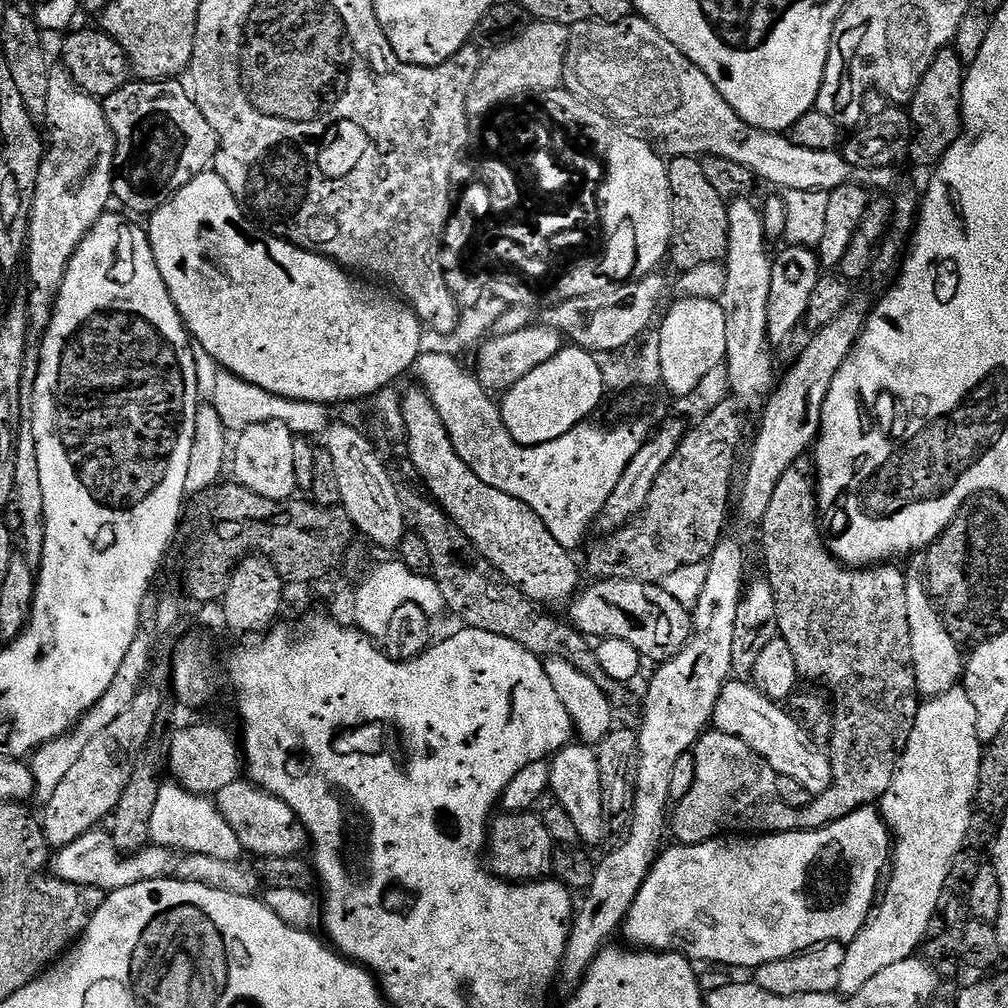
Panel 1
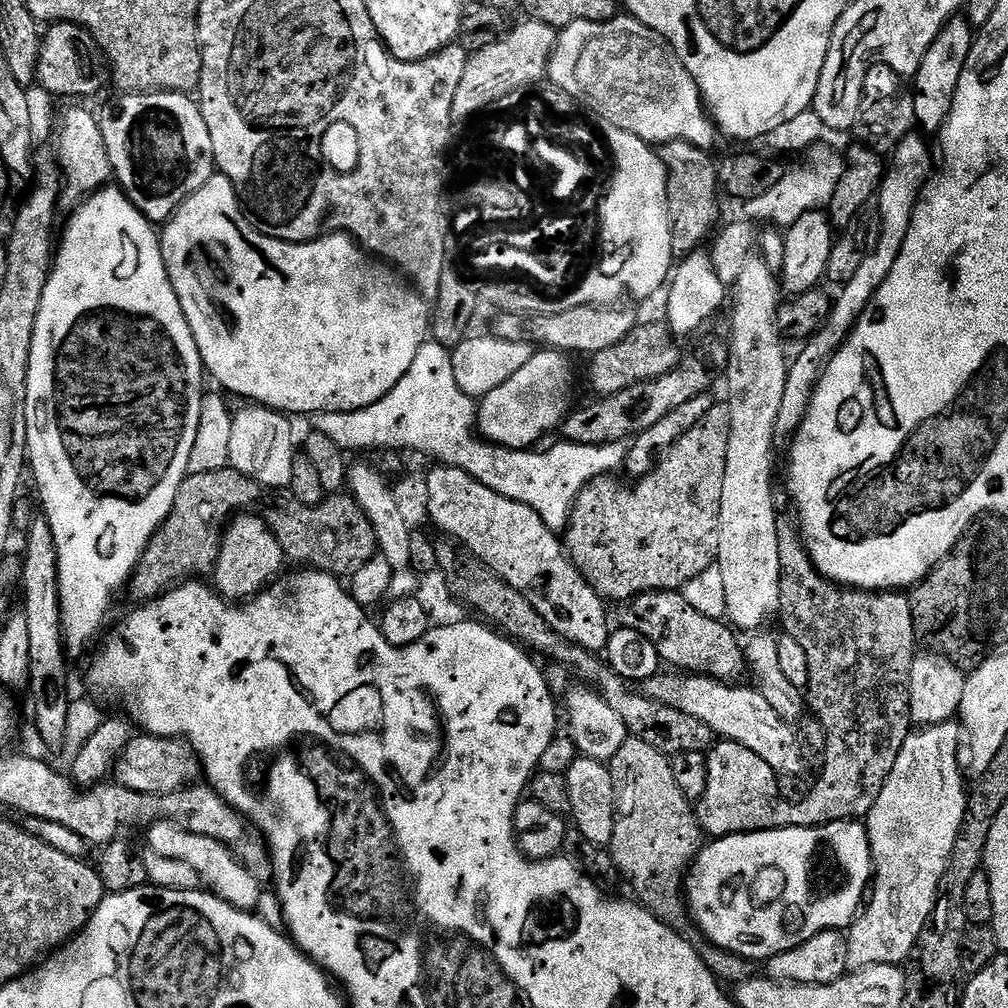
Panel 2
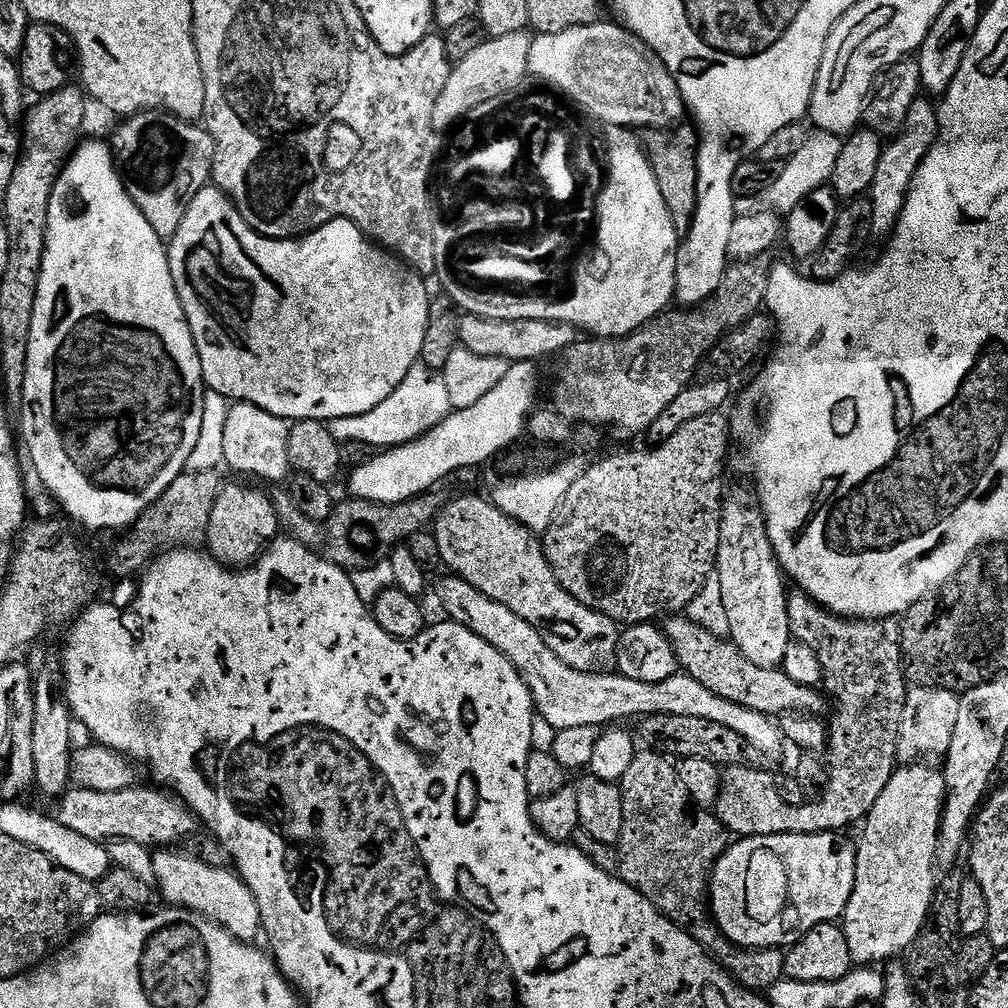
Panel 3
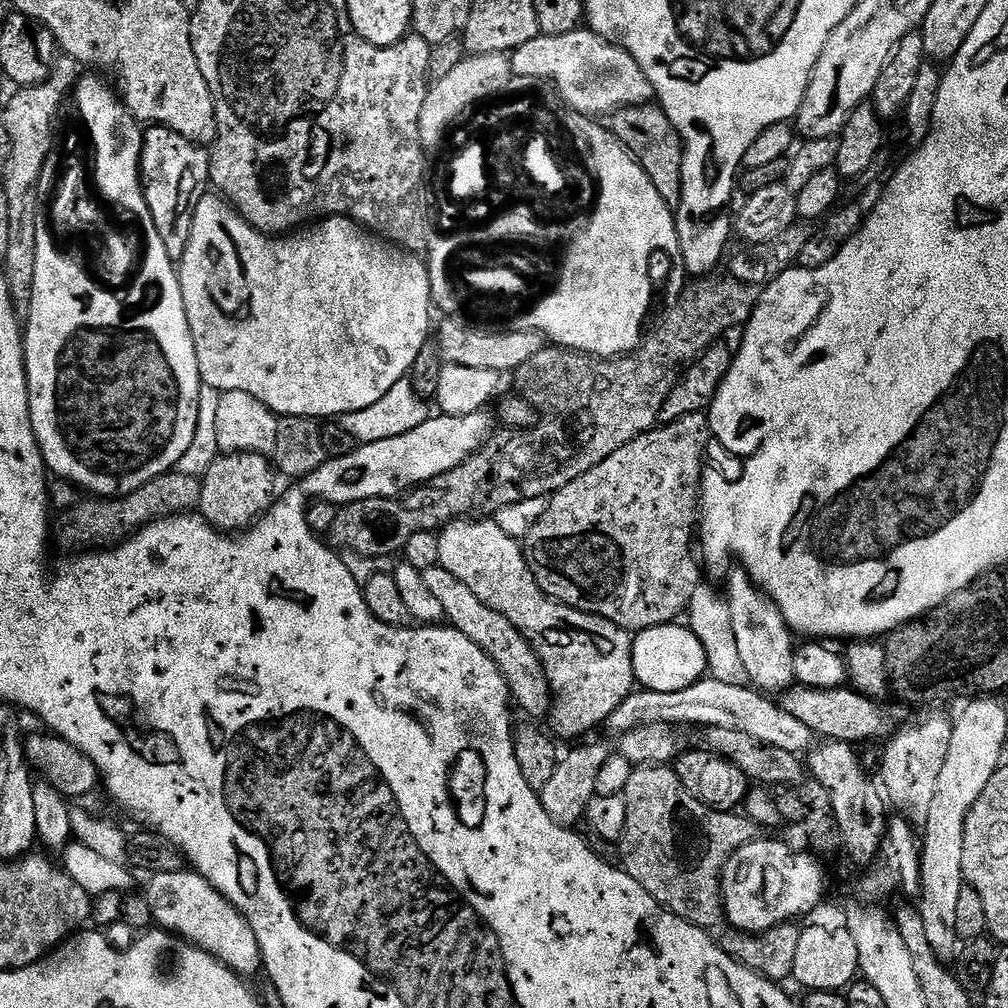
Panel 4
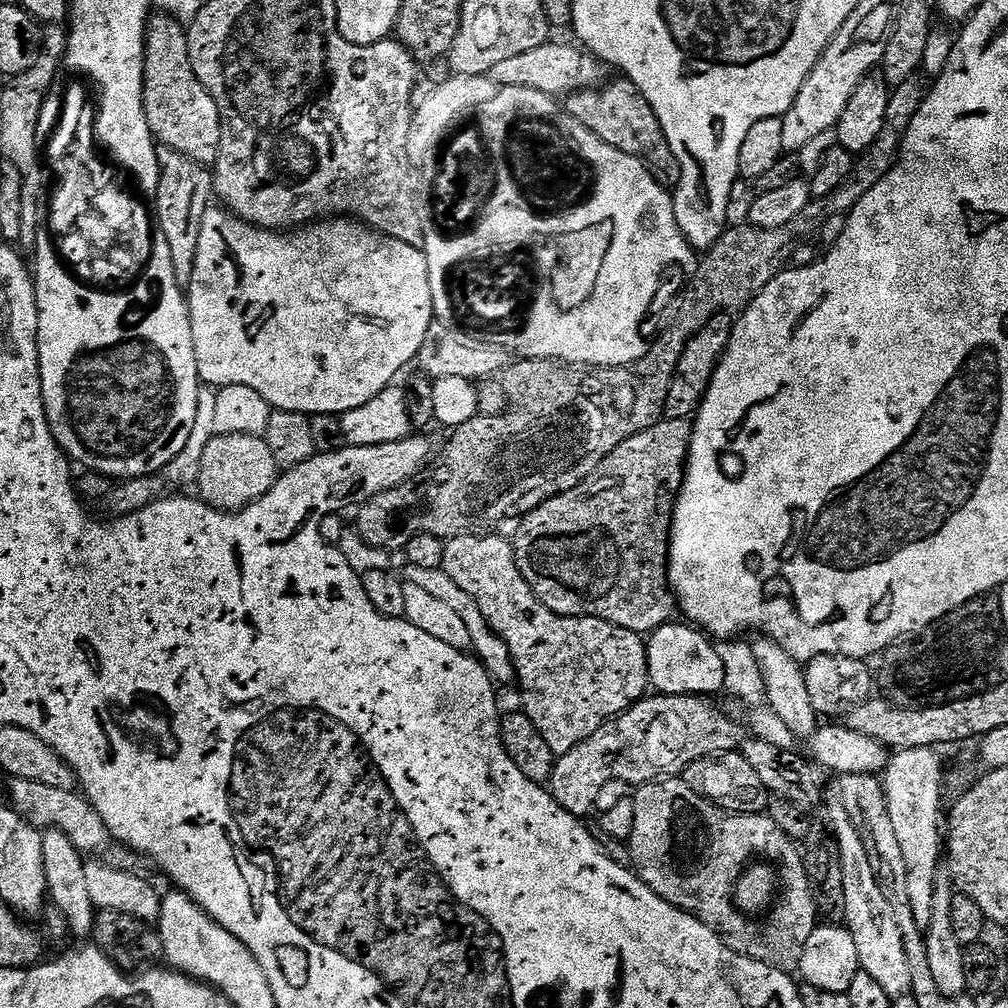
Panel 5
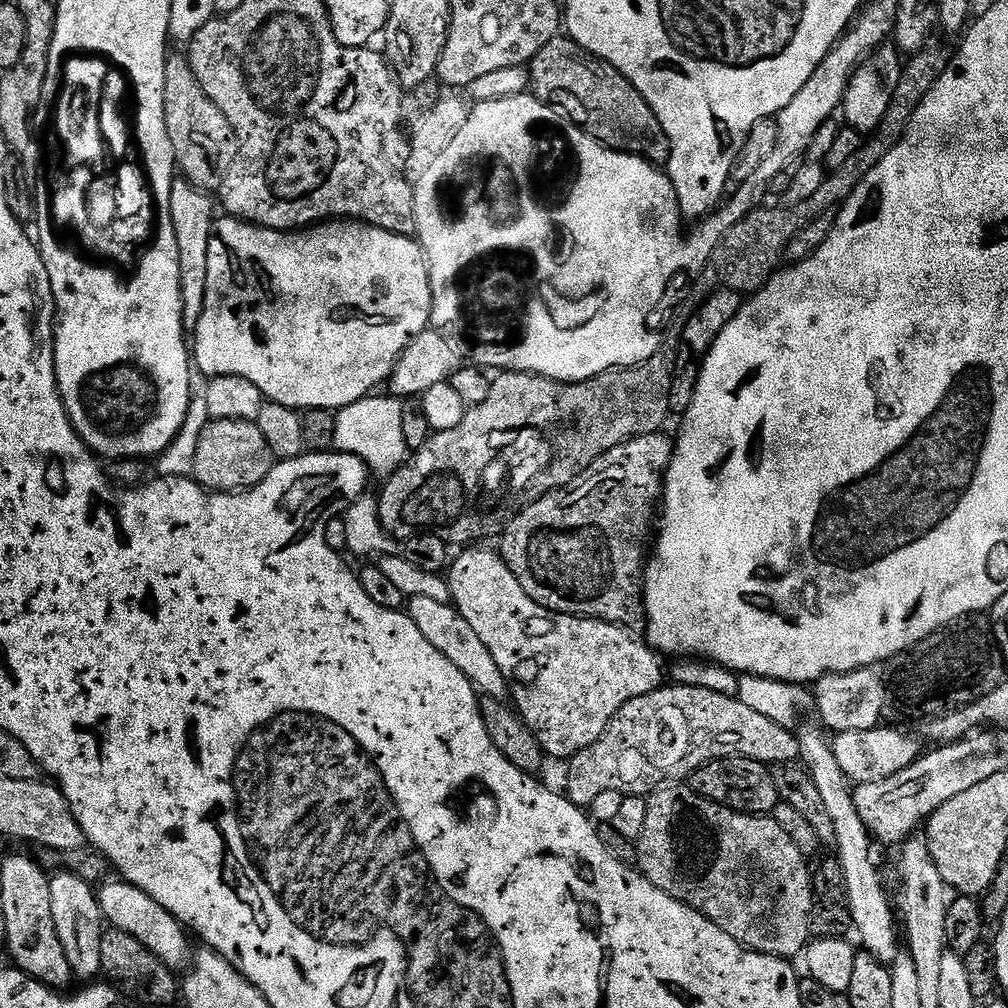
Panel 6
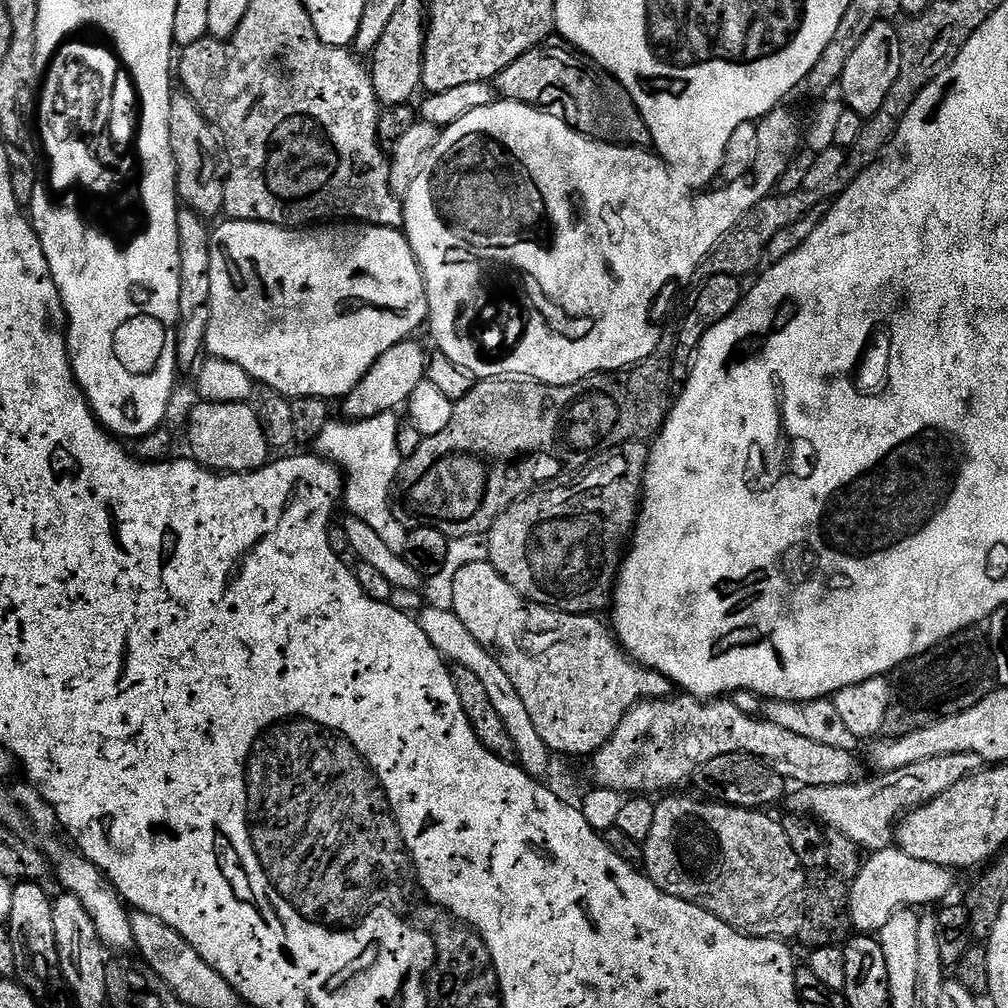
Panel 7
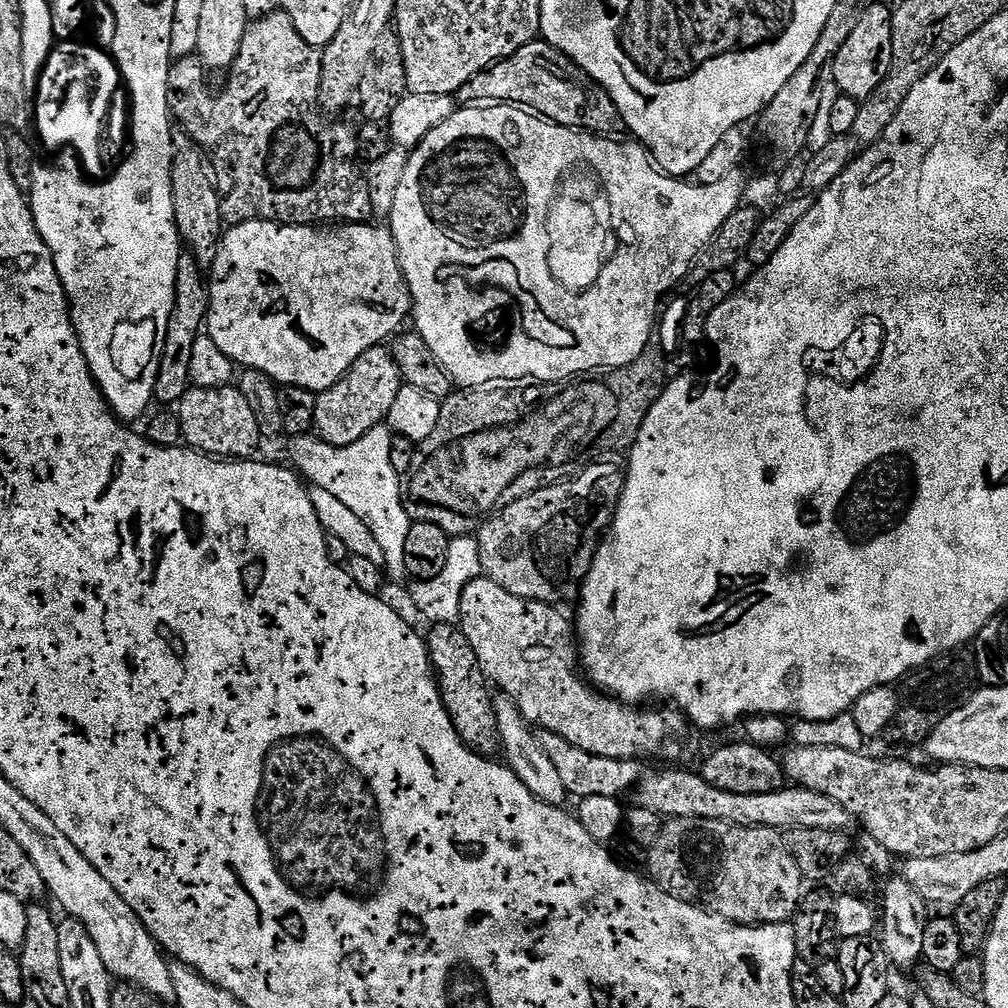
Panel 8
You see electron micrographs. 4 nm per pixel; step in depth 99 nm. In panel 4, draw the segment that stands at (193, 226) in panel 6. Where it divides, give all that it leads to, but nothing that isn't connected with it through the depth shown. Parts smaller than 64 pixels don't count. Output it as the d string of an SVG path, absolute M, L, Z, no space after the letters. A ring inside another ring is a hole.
M152 126L144 132L144 149L140 155L144 199L146 206L150 206L150 214L154 214L154 226L158 226L166 254L170 254L173 262L179 262L186 254L194 214L198 202L209 191L211 174L212 158L207 147L190 142L169 128Z

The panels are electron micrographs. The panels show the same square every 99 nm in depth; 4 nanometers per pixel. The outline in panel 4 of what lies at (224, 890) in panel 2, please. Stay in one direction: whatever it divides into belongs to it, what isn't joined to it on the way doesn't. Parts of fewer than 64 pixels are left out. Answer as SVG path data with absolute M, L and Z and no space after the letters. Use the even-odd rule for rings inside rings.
M181 870L158 874L147 882L146 899L152 911L152 919L163 931L187 940L203 952L209 952L239 976L251 978L256 971L261 971L260 947L258 938L254 938L254 930L243 914L230 901L225 900L218 889L210 886L206 878L199 876L195 870Z

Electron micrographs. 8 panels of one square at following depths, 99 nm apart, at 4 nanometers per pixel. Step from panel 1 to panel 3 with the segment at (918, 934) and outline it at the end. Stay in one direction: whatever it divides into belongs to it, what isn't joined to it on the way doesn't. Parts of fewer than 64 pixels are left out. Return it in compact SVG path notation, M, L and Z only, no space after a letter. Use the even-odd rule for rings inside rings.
M908 762L903 766L897 767L896 772L890 778L890 782L886 782L886 790L882 790L882 798L878 798L878 802L874 802L874 806L869 810L866 819L863 821L862 829L864 828L864 833L861 834L860 840L858 839L858 843L856 844L856 869L854 870L854 884L853 890L850 894L850 900L848 905L846 906L846 910L844 911L844 915L842 917L842 927L844 929L844 933L846 934L846 946L850 946L850 954L852 955L853 961L857 965L860 966L876 966L879 965L879 960L884 960L883 962L891 961L893 958L899 957L896 956L899 952L907 953L909 949L911 949L912 943L918 938L918 934L924 929L924 925L928 923L930 919L930 913L934 908L934 899L937 897L938 890L938 875L936 876L936 872L938 873L938 865L936 863L936 851L938 850L938 838L940 837L940 819L942 818L942 814L944 813L944 793L946 791L944 787L944 773L941 771L939 767L931 768L931 763L928 762Z

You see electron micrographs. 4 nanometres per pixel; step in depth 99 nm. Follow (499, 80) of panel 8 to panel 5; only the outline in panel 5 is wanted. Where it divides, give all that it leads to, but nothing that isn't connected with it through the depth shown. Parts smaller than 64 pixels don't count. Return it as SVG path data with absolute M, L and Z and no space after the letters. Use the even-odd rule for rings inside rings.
M609 79L603 86L571 93L567 97L568 104L566 100L566 111L575 120L582 122L586 130L598 134L602 142L614 146L614 150L622 150L622 154L630 154L644 161L649 169L655 170L661 177L668 176L669 185L676 185L680 181L678 158L674 158L674 150L670 150L670 142L666 142L658 114L654 114L650 102L646 102L642 90L638 90L632 80L619 79Z

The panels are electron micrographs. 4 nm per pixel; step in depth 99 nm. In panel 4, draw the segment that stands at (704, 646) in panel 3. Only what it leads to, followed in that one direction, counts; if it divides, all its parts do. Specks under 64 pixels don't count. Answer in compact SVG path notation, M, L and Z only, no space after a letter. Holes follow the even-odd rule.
M795 683L784 689L779 697L780 707L798 718L798 722L810 726L810 730L824 740L841 740L843 744L860 746L863 740L887 741L909 723L909 709L900 702L881 702L864 696L851 686L818 690L805 684Z

